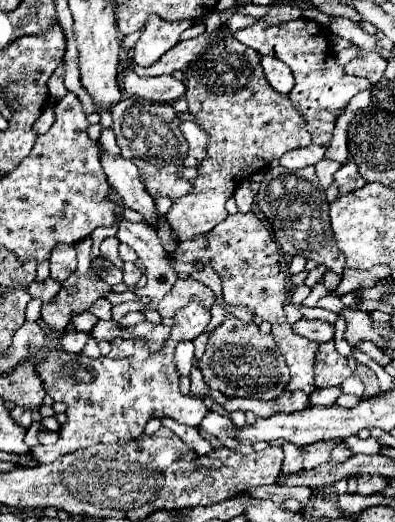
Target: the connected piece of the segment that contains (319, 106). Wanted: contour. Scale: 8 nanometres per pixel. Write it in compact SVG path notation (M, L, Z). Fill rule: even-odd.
M295 18L289 22L281 22L277 26L269 26L267 22L259 20L257 24L253 24L249 28L235 30L233 38L237 38L245 46L257 50L259 54L269 54L269 56L279 58L293 70L295 86L289 92L289 98L299 108L299 112L303 112L303 116L307 120L307 130L311 132L311 144L307 148L287 152L285 156L281 156L279 162L287 170L301 170L305 166L317 164L325 156L325 150L329 148L337 112L341 108L345 108L357 92L369 90L371 82L367 78L347 76L341 70L341 66L331 50L333 46L331 46L329 30L317 28L317 26L313 28L309 24L309 20L305 20L305 18Z

